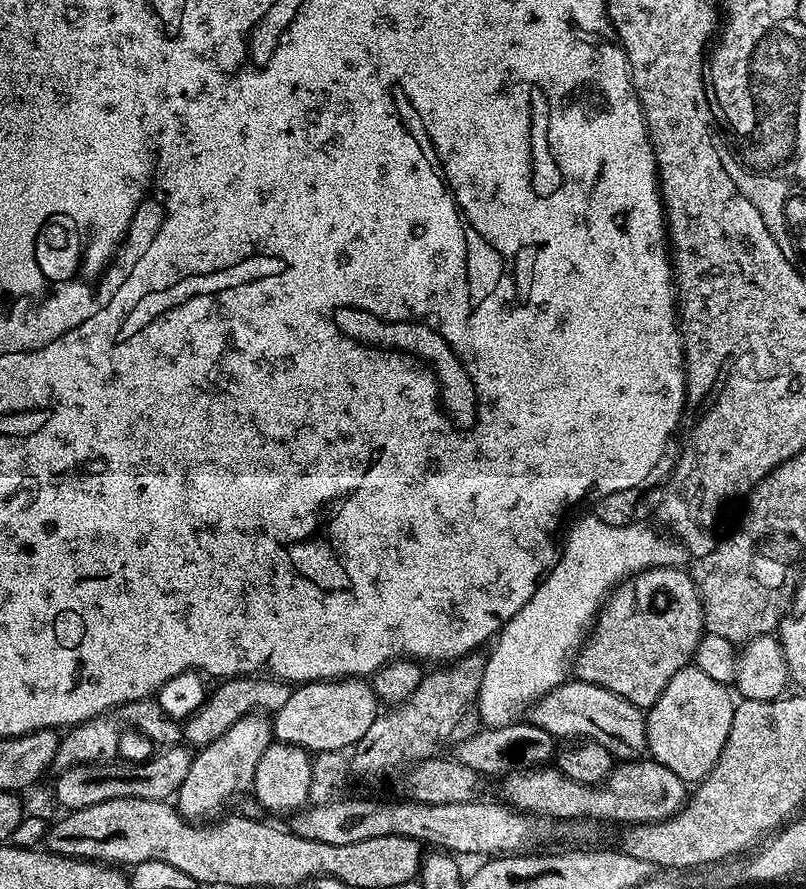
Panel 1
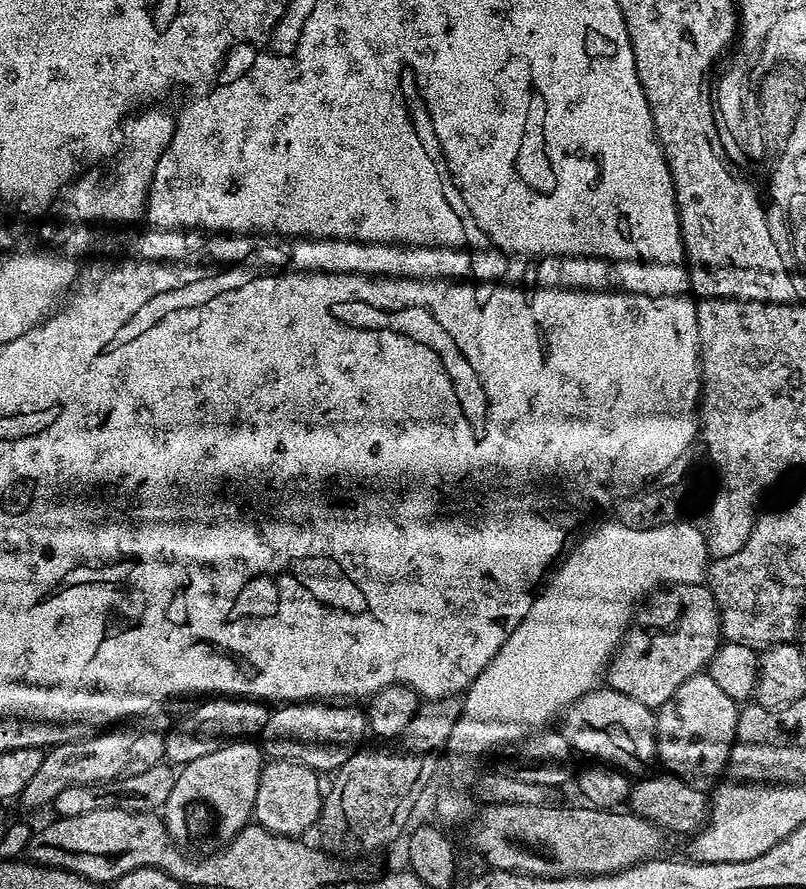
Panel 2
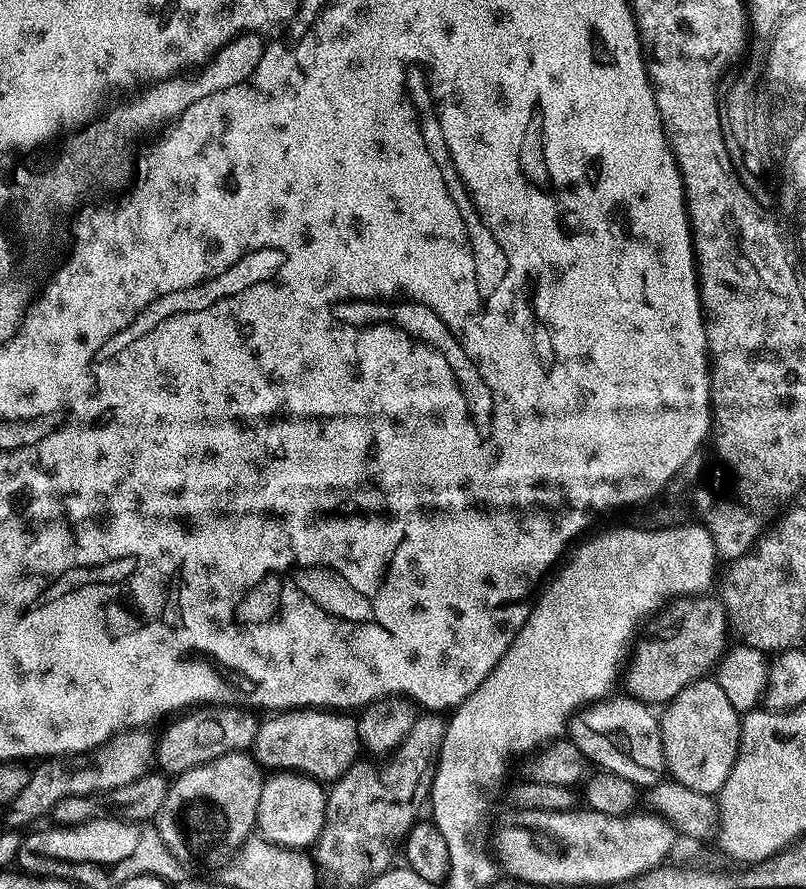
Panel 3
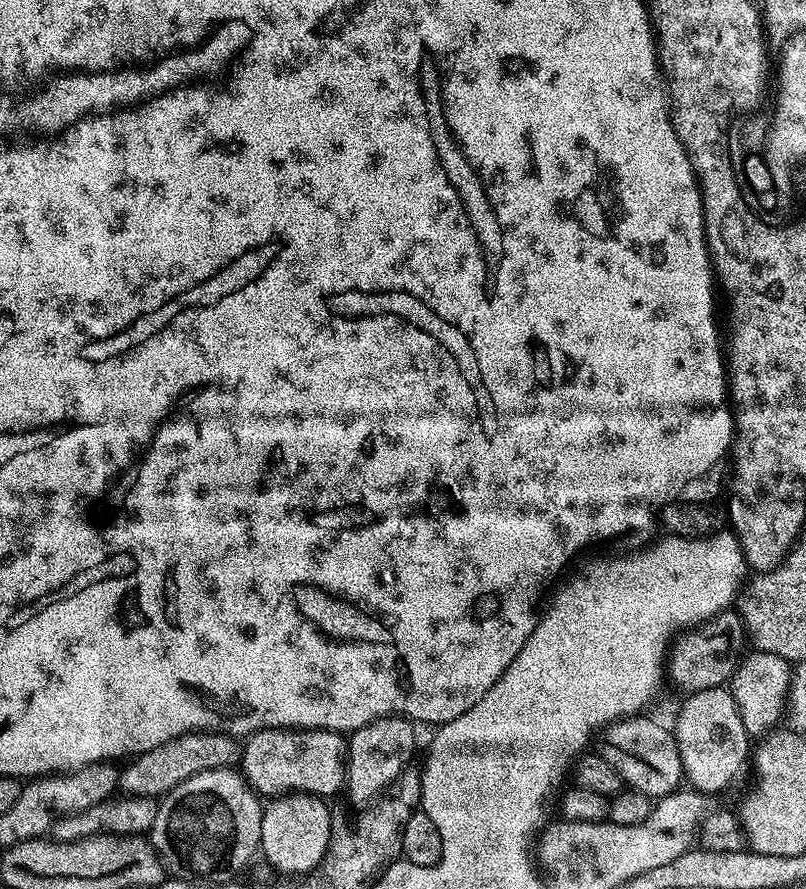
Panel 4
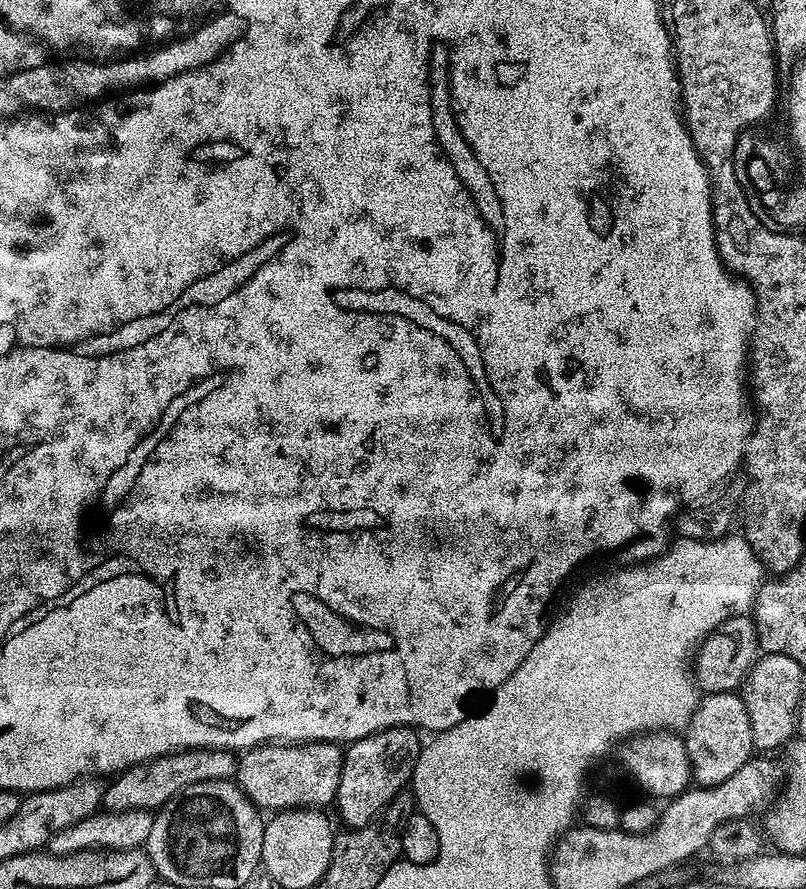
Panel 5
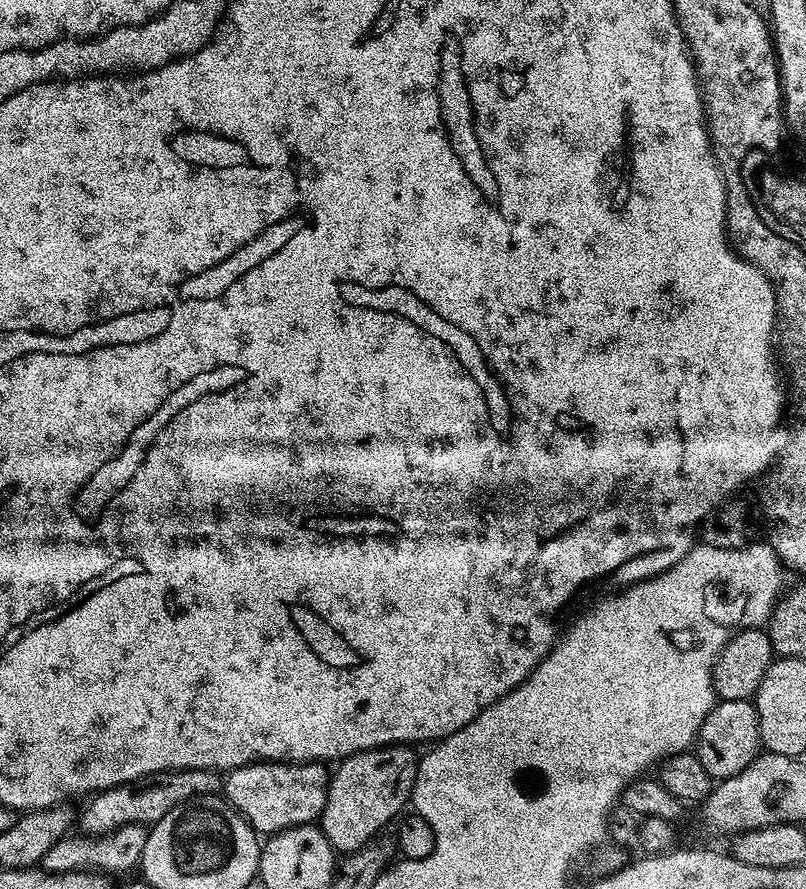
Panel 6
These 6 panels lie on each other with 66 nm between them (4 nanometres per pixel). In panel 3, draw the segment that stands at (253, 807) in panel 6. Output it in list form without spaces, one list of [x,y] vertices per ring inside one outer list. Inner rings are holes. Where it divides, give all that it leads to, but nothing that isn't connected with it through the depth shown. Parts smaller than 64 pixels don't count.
[[[298,708],[285,710],[267,717],[261,723],[250,752],[261,769],[278,772],[300,772],[313,780],[334,782],[361,755],[360,739],[355,719],[334,710]]]

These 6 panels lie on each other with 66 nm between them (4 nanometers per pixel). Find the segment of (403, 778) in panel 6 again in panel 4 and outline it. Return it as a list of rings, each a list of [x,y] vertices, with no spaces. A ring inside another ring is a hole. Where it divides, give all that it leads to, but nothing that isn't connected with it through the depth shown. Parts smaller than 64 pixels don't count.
[[[383,716],[347,737],[348,774],[346,793],[359,806],[375,801],[396,779],[405,768],[413,763],[412,755],[416,752],[417,725],[406,716]]]

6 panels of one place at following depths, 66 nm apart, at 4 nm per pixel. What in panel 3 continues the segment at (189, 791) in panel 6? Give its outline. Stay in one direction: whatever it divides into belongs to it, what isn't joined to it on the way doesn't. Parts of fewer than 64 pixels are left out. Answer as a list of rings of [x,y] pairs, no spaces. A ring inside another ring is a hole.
[[[202,706],[177,715],[171,721],[173,724],[156,740],[155,767],[175,778],[186,770],[214,762],[214,758],[222,758],[231,752],[248,752],[261,725],[261,721],[252,716],[255,715],[251,711],[240,706]]]

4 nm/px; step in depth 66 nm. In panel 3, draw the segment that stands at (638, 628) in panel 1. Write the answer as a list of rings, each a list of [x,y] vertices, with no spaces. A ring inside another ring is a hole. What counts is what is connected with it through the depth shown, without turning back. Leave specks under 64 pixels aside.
[[[705,594],[675,601],[671,608],[672,616],[676,619],[676,632],[661,640],[639,641],[631,661],[632,673],[628,676],[627,688],[635,699],[649,706],[667,705],[669,700],[686,690],[686,686],[705,679],[720,663],[730,644],[730,625],[723,602],[713,597],[711,600],[710,597]]]

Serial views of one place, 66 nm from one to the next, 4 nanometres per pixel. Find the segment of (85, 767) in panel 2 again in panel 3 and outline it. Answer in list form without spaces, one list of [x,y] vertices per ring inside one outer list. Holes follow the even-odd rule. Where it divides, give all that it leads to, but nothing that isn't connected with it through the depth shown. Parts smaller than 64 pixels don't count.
[[[146,730],[121,732],[116,739],[89,752],[41,759],[31,769],[30,782],[26,782],[26,787],[18,793],[18,798],[14,798],[3,809],[4,820],[8,823],[5,825],[12,830],[24,830],[32,826],[27,824],[32,824],[43,816],[47,817],[52,808],[66,798],[94,796],[109,790],[118,790],[118,786],[130,786],[130,782],[145,775],[153,767],[156,740],[149,734]]]

